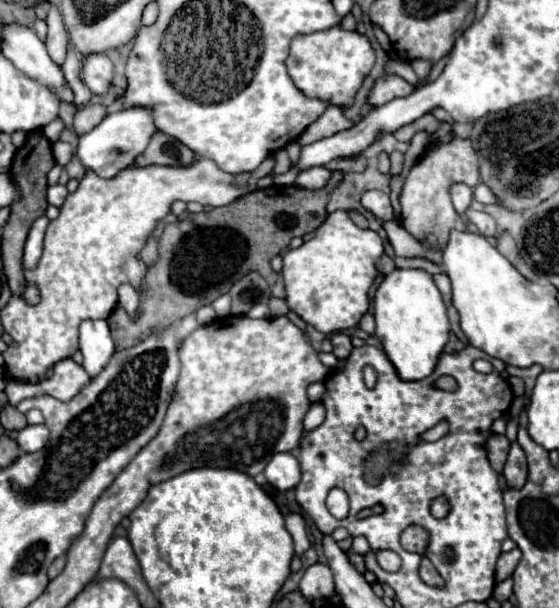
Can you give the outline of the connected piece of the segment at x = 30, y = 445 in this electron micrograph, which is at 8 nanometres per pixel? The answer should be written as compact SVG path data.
M27 425L17 435L17 443L25 453L41 451L47 441L49 441L49 429L45 425Z

